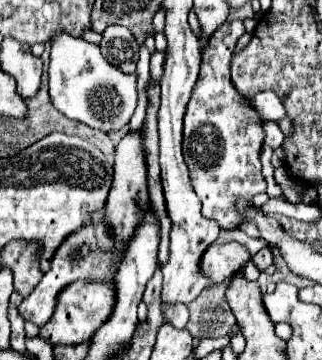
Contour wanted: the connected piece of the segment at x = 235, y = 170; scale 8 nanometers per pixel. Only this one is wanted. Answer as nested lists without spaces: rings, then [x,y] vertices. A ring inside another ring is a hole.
[[[233,20],[219,26],[211,36],[203,52],[199,80],[187,106],[183,132],[183,156],[191,184],[203,202],[203,216],[215,220],[219,228],[225,230],[235,230],[245,222],[243,214],[235,208],[239,198],[253,202],[255,194],[265,192],[265,178],[261,174],[261,148],[265,140],[263,116],[235,90],[229,78],[231,54],[243,32],[241,20]]]

